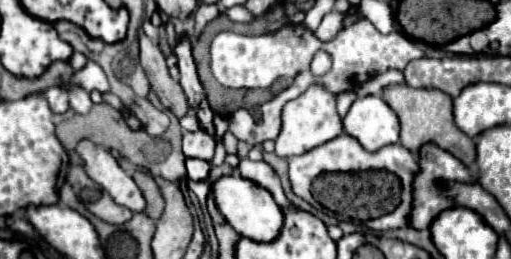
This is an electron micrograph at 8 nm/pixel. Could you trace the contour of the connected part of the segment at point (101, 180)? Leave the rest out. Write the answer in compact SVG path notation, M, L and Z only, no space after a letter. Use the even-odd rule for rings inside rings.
M83 139L75 151L83 159L83 169L85 173L101 185L117 205L123 205L131 211L143 211L145 209L145 199L139 191L139 187L133 183L133 177L127 175L119 163L111 157L109 151L103 147L91 143L89 139Z

